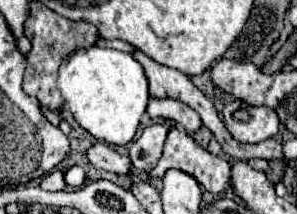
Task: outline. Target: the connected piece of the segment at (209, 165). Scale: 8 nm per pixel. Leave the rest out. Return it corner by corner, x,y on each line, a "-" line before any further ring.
171,124
171,130
169,130
169,136
167,136
167,142
165,142
163,156
161,156
159,164
149,172
149,176
163,178
163,174
171,168
183,170
185,174
191,174
211,194
223,194
231,186
231,164
225,158
213,156
207,150
203,150
189,134
185,134
185,130
179,130
173,124

